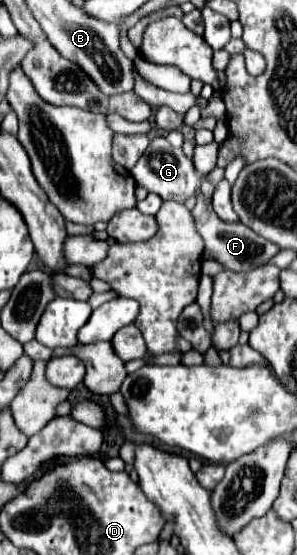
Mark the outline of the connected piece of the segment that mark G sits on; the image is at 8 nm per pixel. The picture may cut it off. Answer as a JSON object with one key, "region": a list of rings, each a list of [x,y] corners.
{"region":[[[165,138],[151,140],[145,154],[131,168],[131,176],[135,178],[137,186],[143,186],[149,192],[159,194],[163,200],[177,200],[177,202],[183,202],[189,196],[193,196],[201,184],[193,162],[183,154],[181,148],[173,148]]]}

